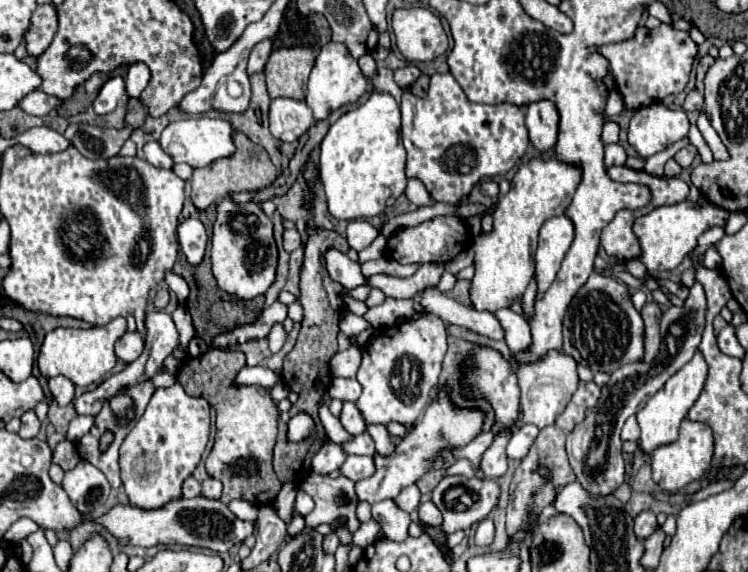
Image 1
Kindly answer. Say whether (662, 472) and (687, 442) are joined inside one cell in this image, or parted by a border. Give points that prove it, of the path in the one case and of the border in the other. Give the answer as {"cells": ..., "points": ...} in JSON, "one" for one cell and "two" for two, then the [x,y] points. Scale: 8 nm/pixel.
{"cells":"one","points":[[675,472]]}

